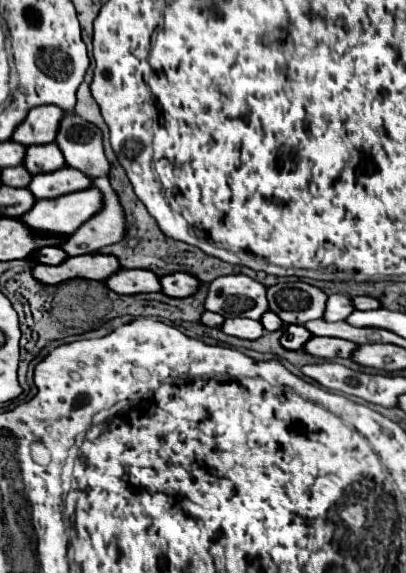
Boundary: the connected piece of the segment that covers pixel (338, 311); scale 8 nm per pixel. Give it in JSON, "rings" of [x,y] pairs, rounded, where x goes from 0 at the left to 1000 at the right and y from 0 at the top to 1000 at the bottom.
{"rings":[[[823,511],[808,518],[808,532],[803,532],[803,546],[798,546],[798,557],[803,560],[837,560],[837,557],[852,557],[862,546],[872,543],[872,529],[857,515],[847,511]]]}

